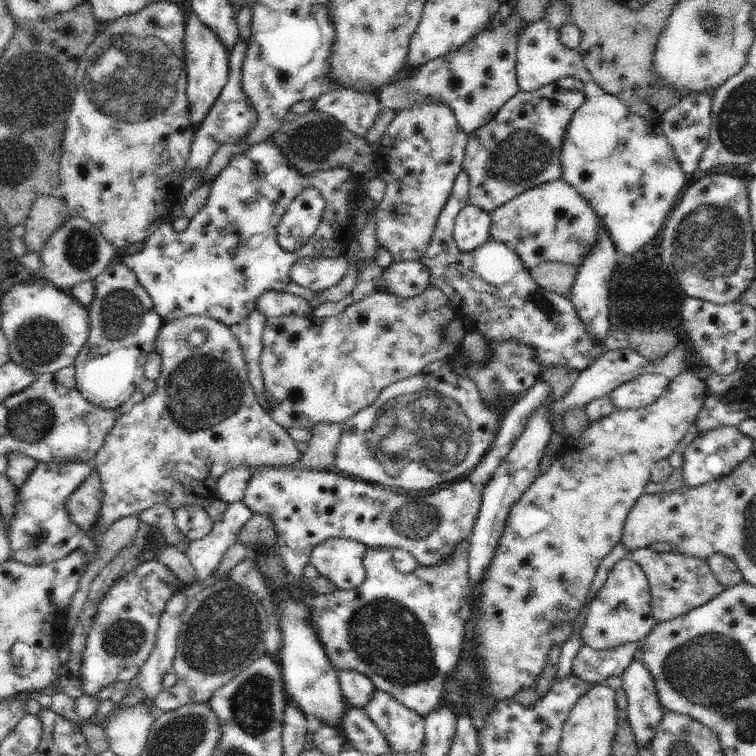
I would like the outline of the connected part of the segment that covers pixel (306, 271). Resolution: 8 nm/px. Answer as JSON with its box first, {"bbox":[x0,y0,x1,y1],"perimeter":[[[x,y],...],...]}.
{"bbox":[291,255,348,293],"perimeter":[[[344,255],[338,258],[304,257],[291,268],[291,279],[301,287],[315,293],[335,287],[348,274],[348,261]]]}

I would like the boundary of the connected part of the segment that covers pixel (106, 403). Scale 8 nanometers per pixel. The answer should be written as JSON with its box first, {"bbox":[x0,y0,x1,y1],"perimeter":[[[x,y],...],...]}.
{"bbox":[75,260,164,411],"perimeter":[[[115,260],[93,281],[95,293],[87,309],[90,332],[87,341],[78,353],[75,366],[76,386],[80,394],[93,405],[103,409],[118,411],[127,407],[130,397],[145,379],[147,356],[155,350],[155,340],[164,323],[163,318],[154,310],[154,303],[146,289],[138,282],[136,275],[123,262]]]}

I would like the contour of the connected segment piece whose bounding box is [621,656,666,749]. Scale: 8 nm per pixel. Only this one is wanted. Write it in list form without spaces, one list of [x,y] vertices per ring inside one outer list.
[[[639,656],[622,673],[622,688],[627,698],[627,717],[638,749],[649,747],[665,709],[659,701],[655,680]]]

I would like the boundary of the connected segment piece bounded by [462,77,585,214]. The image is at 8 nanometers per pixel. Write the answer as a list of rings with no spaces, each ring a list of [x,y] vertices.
[[[574,77],[561,78],[532,92],[519,90],[502,108],[499,108],[496,116],[487,125],[469,134],[462,165],[471,180],[469,204],[491,214],[521,192],[546,181],[560,179],[561,148],[564,137],[575,110],[582,106],[584,99],[584,83]]]

